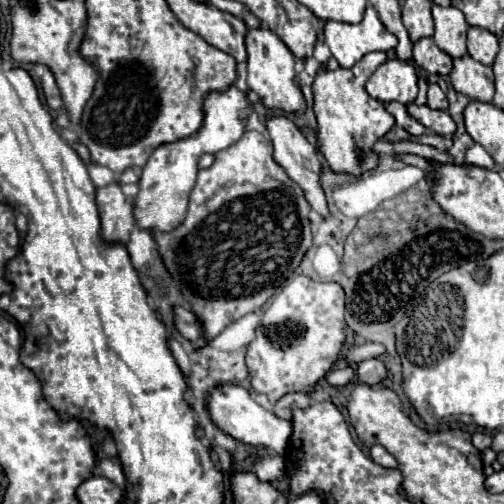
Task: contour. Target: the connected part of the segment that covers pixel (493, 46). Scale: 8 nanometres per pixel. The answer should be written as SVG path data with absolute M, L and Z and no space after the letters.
M472 26L468 30L468 54L486 66L492 66L498 54L498 38L484 28Z

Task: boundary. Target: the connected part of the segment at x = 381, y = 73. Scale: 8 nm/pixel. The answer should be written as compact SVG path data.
M386 60L384 64L380 64L376 68L376 72L370 76L370 80L366 82L366 92L380 100L380 102L402 102L402 104L412 104L416 100L418 94L418 86L416 86L416 70L410 62L402 62L402 60Z

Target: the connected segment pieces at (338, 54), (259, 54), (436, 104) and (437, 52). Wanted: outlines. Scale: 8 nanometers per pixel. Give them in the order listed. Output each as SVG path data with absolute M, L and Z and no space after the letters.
M366 6L364 20L360 24L344 22L326 22L324 44L330 48L332 56L342 68L352 68L362 56L378 50L392 50L398 44L398 38L386 28L372 6Z
M258 28L248 32L246 50L248 50L248 88L262 98L262 104L270 110L304 114L306 100L294 80L294 56L288 50L288 46L274 32L266 28Z
M430 84L430 88L428 88L428 102L426 104L430 108L436 108L436 110L446 110L448 108L446 94L440 90L438 84Z
M422 38L414 44L414 62L430 74L446 76L452 70L452 58L442 52L432 38Z

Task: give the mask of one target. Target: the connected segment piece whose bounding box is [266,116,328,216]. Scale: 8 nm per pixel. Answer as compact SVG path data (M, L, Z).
M274 116L270 120L266 120L266 128L268 128L268 134L274 142L274 160L286 170L286 174L304 190L304 196L308 200L308 204L312 206L312 210L318 214L318 216L328 216L328 204L326 204L326 196L324 196L324 190L318 182L320 178L320 168L322 168L322 162L320 162L320 156L316 152L316 146L310 144L306 140L306 136L286 118L286 116Z

